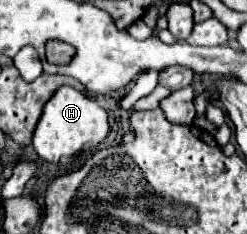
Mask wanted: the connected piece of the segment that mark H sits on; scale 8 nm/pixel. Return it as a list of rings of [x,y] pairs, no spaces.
[[[62,86],[58,92],[54,92],[52,100],[46,102],[32,144],[42,160],[52,164],[68,164],[78,152],[96,148],[106,138],[108,130],[108,114],[94,98],[82,94],[72,86]]]

